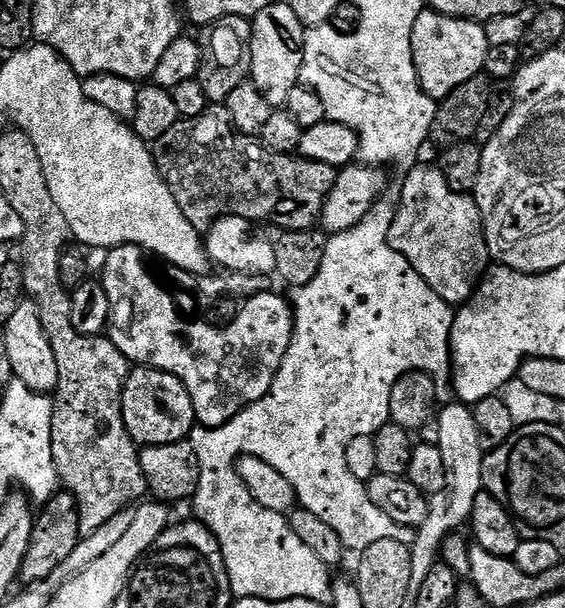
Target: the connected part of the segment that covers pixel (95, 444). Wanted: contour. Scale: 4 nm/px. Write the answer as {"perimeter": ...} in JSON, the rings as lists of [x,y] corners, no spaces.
{"perimeter":[[[54,250],[29,252],[21,270],[26,298],[37,305],[45,337],[49,337],[53,357],[57,357],[59,386],[53,392],[53,461],[60,484],[74,495],[79,506],[80,532],[88,535],[93,529],[101,529],[109,517],[128,510],[134,499],[142,500],[148,494],[141,473],[140,448],[129,437],[123,420],[123,387],[129,364],[116,347],[105,345],[100,336],[82,335],[73,329],[71,296],[61,285],[59,257]]]}

